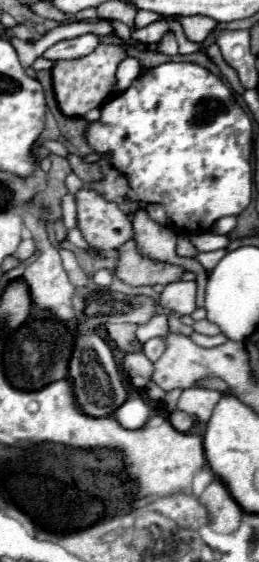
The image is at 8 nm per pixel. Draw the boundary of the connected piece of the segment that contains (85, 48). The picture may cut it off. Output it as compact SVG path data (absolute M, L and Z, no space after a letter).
M92 33L76 37L76 39L68 39L68 41L60 41L52 47L48 47L44 51L44 59L50 61L60 61L60 59L78 59L84 57L88 53L92 53L96 49L96 45L100 43L100 39Z

